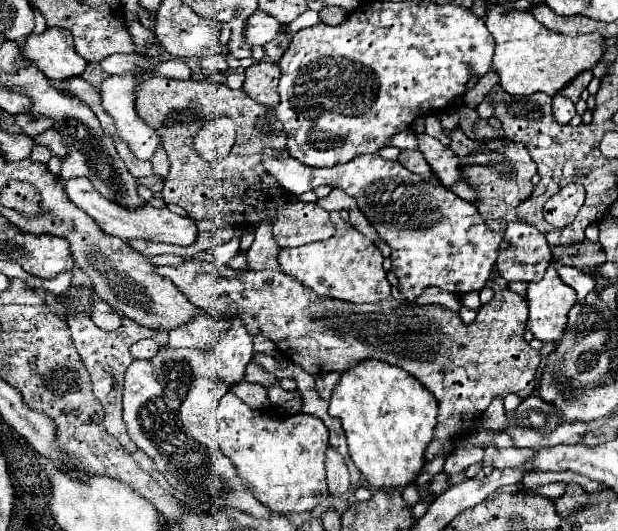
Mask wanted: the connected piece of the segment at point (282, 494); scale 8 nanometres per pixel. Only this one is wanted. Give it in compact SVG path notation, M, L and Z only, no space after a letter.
M227 392L213 410L213 424L215 440L235 466L243 486L273 512L307 512L329 496L323 466L329 432L319 418L303 412L279 416L273 410L253 410Z

